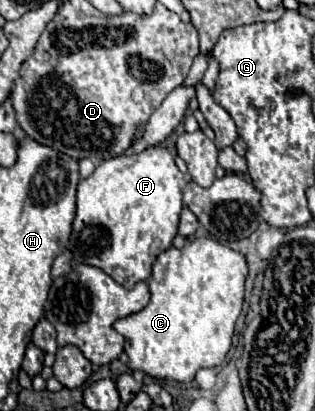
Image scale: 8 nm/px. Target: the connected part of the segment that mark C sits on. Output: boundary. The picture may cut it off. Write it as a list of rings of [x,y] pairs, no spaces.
[[[196,238],[184,248],[168,248],[158,254],[152,276],[148,278],[150,302],[136,314],[118,318],[112,328],[124,336],[124,352],[128,356],[130,370],[142,370],[144,374],[160,380],[190,382],[194,380],[196,370],[208,366],[220,366],[226,360],[226,354],[232,344],[234,324],[242,312],[244,302],[244,280],[248,274],[246,258],[232,248],[210,240]]]

